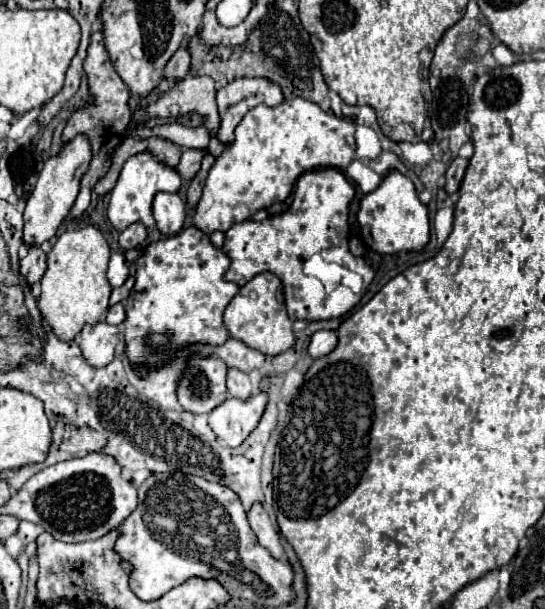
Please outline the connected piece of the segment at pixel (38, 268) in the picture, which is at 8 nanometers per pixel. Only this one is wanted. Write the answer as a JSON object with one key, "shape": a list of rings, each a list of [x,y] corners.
{"shape":[[[32,246],[28,256],[20,260],[20,274],[26,278],[30,286],[34,286],[40,282],[44,272],[46,272],[46,254],[42,252],[40,246]]]}

